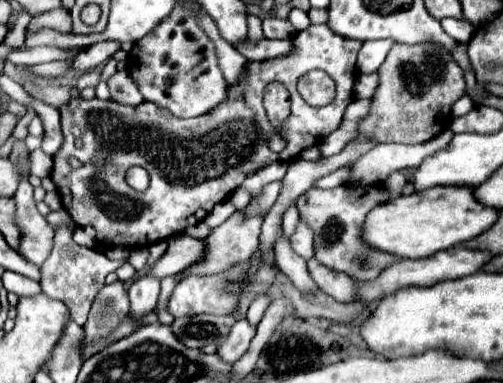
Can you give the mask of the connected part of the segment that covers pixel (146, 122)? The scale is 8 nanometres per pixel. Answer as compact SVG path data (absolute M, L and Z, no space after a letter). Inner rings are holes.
M327 24L309 26L297 32L293 40L297 46L293 54L249 62L237 88L229 88L227 100L213 112L191 120L179 120L153 102L141 102L135 108L115 100L73 98L61 106L63 146L53 154L51 180L73 222L77 226L93 226L97 240L103 244L135 248L141 238L141 244L151 246L201 222L249 174L273 162L293 160L303 148L313 146L313 140L323 140L337 130L345 108L353 102L355 60L361 42L333 34ZM311 70L323 70L333 78L337 86L335 102L323 108L313 108L303 102L297 92L297 80ZM269 82L281 82L285 88L293 88L293 112L283 126L287 148L279 154L265 146L271 136L271 124L263 108L263 90ZM75 138L83 140L81 150L75 148ZM69 156L81 160L83 166L71 170L67 164ZM131 166L143 166L149 172L149 190L135 192L127 186L125 172Z

